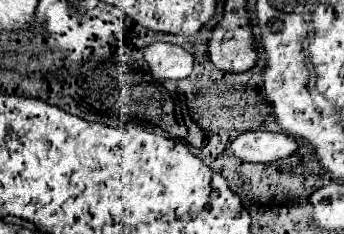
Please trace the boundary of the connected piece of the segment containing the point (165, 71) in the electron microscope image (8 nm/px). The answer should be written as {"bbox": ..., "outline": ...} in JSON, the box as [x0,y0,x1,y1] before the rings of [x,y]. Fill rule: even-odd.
{"bbox":[144,43,194,79],"outline":[[[156,43],[144,49],[154,79],[186,79],[192,73],[194,57],[172,43]]]}

